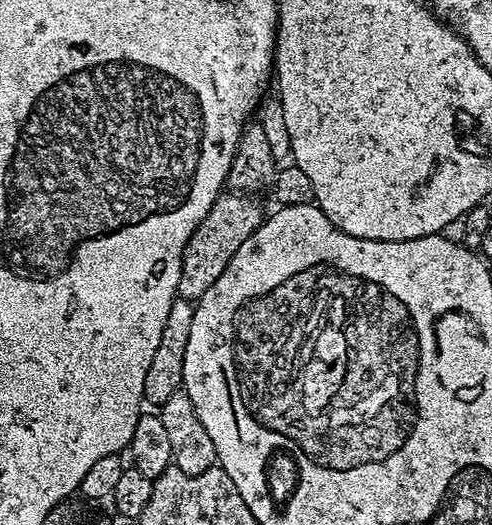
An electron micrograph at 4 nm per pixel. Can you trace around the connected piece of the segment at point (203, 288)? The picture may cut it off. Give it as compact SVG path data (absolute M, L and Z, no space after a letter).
M223 192L215 204L211 204L207 216L203 216L199 228L191 232L191 240L187 240L185 250L181 253L181 275L177 285L179 298L201 298L203 292L207 292L207 288L211 288L211 284L223 276L223 268L227 268L231 256L235 256L239 244L243 244L251 232L261 227L263 213L260 204L253 198L256 197L249 192Z

